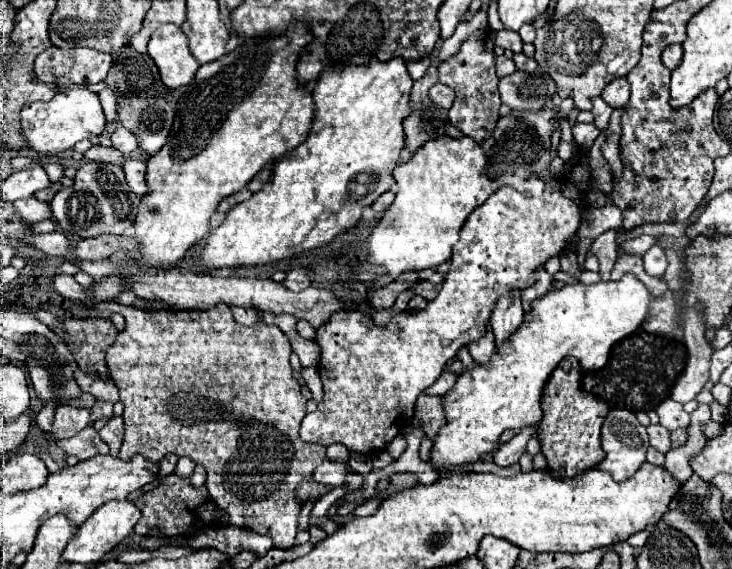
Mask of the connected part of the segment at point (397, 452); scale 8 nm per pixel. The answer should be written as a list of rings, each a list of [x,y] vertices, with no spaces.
[[[398,434],[396,438],[388,444],[386,451],[392,456],[394,460],[398,459],[402,452],[406,449],[406,440],[402,434]]]

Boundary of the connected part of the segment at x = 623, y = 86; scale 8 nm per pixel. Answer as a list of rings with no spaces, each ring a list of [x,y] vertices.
[[[626,78],[612,80],[602,92],[602,100],[612,108],[624,108],[628,98],[630,98],[630,84]]]

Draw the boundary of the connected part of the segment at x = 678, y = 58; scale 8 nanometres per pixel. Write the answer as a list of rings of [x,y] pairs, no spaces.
[[[672,44],[670,48],[666,48],[666,52],[662,54],[662,62],[670,70],[678,68],[680,62],[682,62],[682,46],[680,44]]]

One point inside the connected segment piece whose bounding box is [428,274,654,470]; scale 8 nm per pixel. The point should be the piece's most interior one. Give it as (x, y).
(584, 322)

